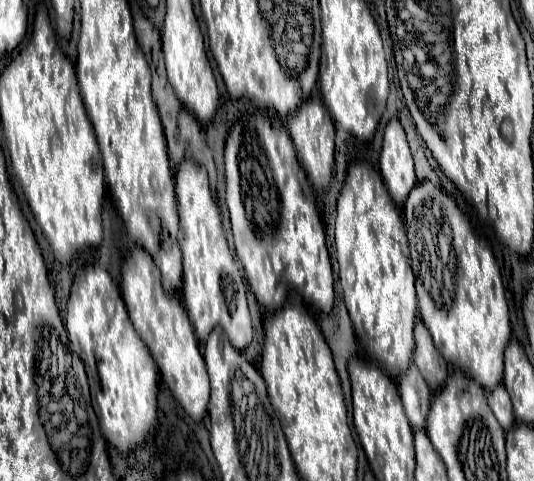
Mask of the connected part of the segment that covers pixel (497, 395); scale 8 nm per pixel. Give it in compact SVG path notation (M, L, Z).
M497 385L491 393L487 393L487 401L489 401L489 407L493 409L499 425L507 431L509 427L513 427L515 419L513 419L513 407L511 407L511 399L509 399L509 393L505 391L503 385Z

